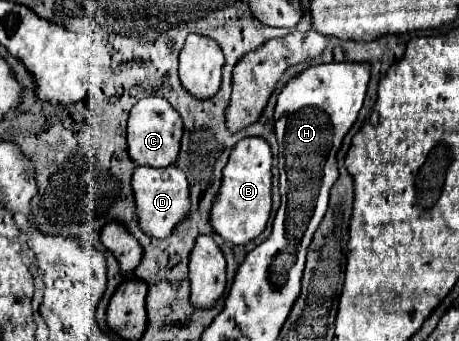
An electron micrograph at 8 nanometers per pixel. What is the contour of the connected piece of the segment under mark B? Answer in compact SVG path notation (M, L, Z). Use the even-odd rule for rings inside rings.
M263 137L241 139L223 169L223 189L211 209L213 229L229 243L243 245L263 233L271 213L271 147Z

